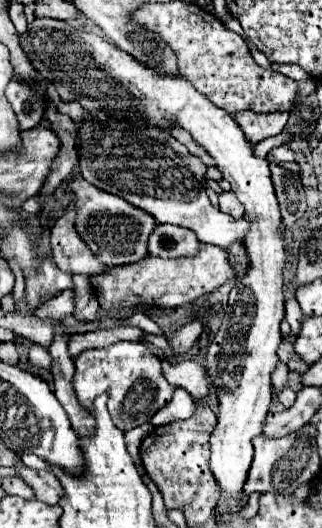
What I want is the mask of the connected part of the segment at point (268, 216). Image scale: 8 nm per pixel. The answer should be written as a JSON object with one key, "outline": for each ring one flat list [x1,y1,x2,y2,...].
{"outline":[[35,18,27,24,27,30,19,36,21,48,31,60,41,80,51,80,57,88,61,102,79,102,91,114,105,114,115,120,147,120,147,124,159,126,159,130,171,134,171,126,181,126,193,140,207,150,215,160,217,170,231,184,239,202,245,206,245,214,251,220,251,230,245,240,249,254,249,270,237,280,229,294,229,308,225,308,223,324,209,342,205,354,205,370,211,386,219,398,217,426,211,434,211,460,209,468,215,482,229,504,223,510,231,510,231,502,237,502,247,472,253,460,251,440,263,432,263,424,271,404,271,372,279,358,277,348,281,344,279,324,283,320,283,266,285,248,279,234,281,214,273,192,269,164,265,158,253,154,253,144,245,138,241,126,223,108,211,104,207,96,195,90,195,86,181,74,163,74,155,68,133,60,131,54,119,50,115,44,69,26,55,18]]}

